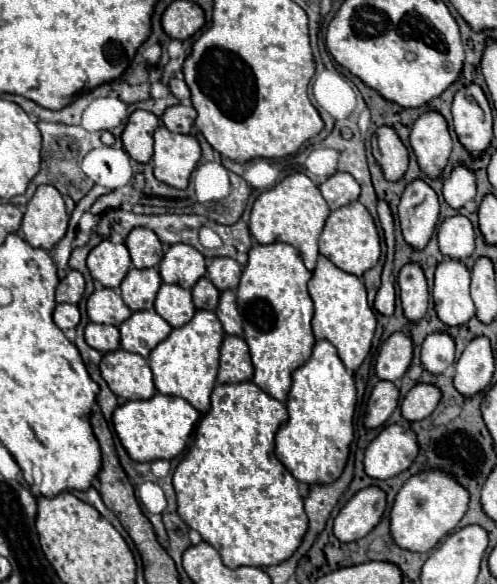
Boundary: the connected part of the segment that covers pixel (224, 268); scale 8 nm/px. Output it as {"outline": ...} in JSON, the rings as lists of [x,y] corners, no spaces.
{"outline":[[[213,258],[211,266],[207,268],[207,278],[219,292],[233,290],[241,278],[241,266],[233,258]]]}

